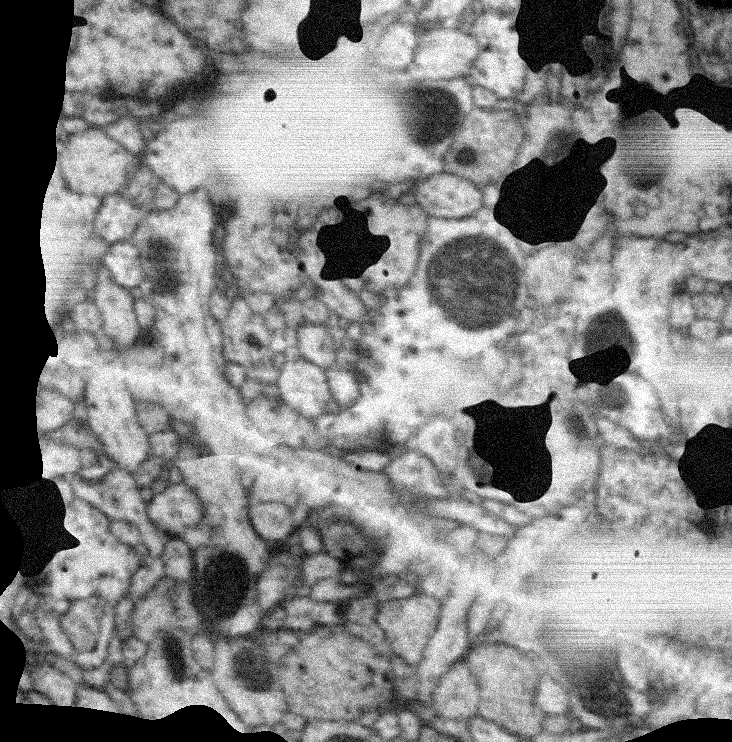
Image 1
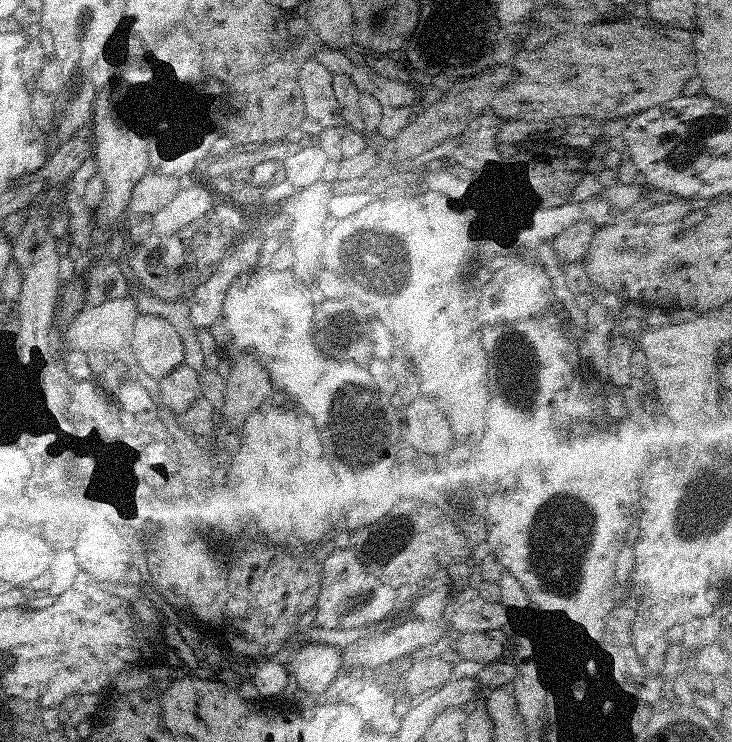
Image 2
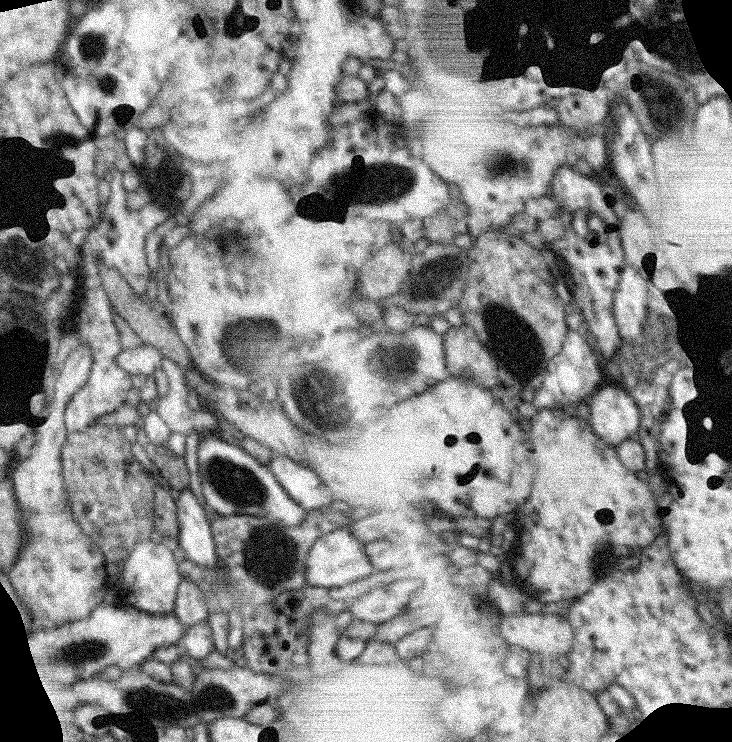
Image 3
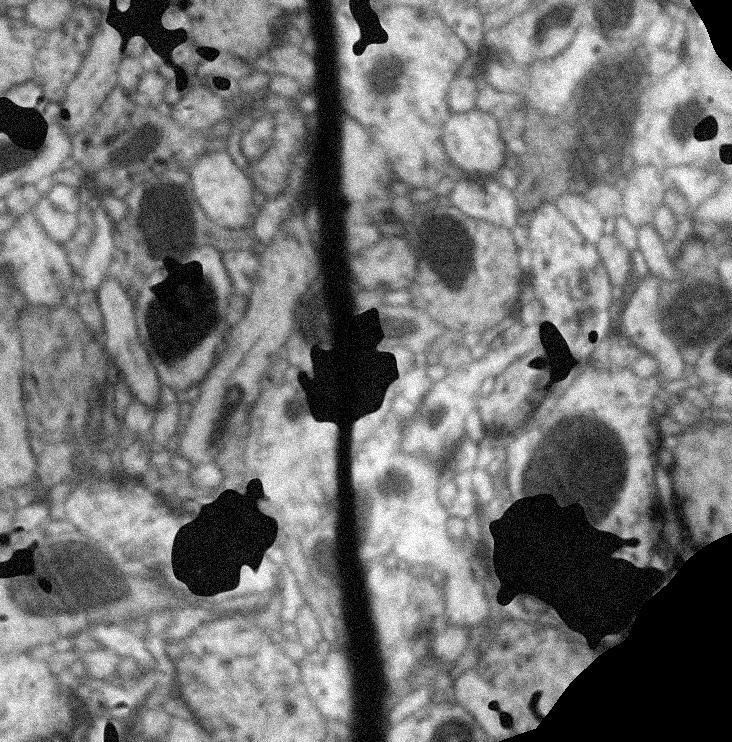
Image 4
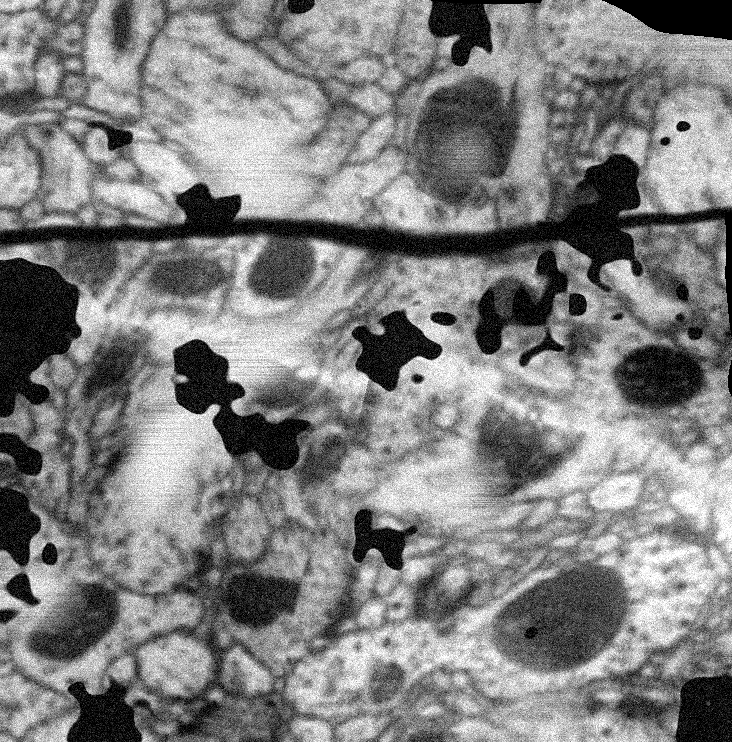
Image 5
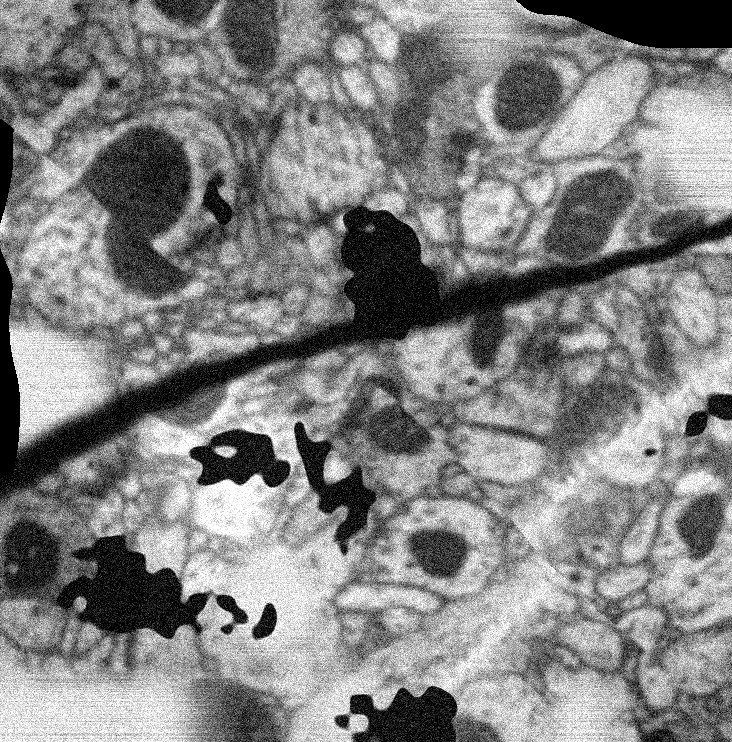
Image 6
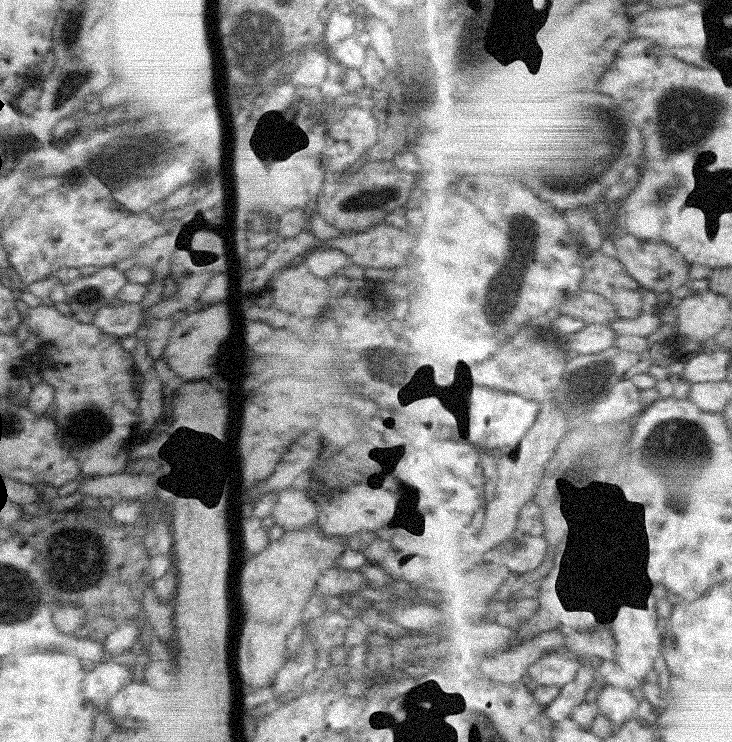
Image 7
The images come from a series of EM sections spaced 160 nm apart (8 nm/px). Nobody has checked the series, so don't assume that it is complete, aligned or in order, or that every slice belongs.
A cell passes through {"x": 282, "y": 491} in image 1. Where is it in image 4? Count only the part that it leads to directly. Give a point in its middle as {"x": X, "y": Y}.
{"x": 116, "y": 308}

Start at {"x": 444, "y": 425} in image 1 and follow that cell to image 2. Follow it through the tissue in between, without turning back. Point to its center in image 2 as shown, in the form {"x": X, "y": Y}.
{"x": 310, "y": 207}

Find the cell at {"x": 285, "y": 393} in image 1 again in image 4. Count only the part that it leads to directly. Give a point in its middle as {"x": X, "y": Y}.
{"x": 220, "y": 187}

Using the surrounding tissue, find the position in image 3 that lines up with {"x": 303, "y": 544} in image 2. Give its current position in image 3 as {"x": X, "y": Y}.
{"x": 517, "y": 451}

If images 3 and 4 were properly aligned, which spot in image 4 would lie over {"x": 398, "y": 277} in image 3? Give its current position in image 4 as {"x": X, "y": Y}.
{"x": 387, "y": 346}

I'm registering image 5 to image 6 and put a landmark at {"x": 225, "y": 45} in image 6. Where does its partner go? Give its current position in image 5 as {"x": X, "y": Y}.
{"x": 454, "y": 737}

